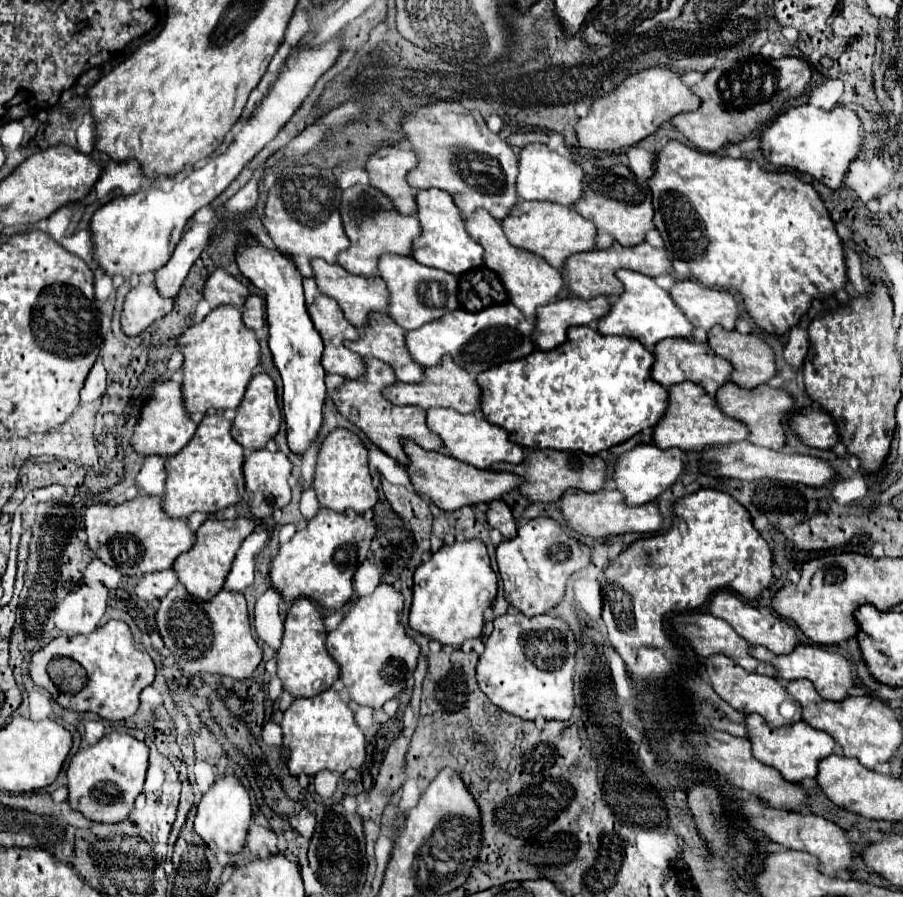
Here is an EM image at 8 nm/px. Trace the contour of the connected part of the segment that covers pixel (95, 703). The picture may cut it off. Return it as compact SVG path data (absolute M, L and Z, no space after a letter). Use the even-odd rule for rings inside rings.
M109 620L105 626L93 630L87 636L57 636L45 648L37 650L29 664L31 678L39 678L47 674L47 664L55 656L67 656L79 662L87 672L87 682L81 688L81 698L55 698L63 708L75 712L93 712L105 720L125 720L133 716L139 708L139 694L145 686L149 686L155 678L155 664L145 654L131 636L131 630L125 622ZM61 650L61 652L59 652Z

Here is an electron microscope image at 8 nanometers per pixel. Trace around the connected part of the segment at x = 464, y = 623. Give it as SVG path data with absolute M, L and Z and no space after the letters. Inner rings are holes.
M481 540L441 546L415 570L409 626L441 646L461 648L465 640L481 636L483 612L491 606L495 594L497 574L491 570L487 548Z

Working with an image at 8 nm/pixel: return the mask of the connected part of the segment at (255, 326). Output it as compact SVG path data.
M258 294L249 295L243 306L243 324L249 330L259 330L265 322L264 298Z

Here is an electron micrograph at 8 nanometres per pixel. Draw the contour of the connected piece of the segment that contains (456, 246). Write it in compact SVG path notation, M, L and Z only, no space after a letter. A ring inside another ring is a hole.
M435 188L419 190L415 194L415 202L417 202L417 214L415 216L419 218L421 234L419 234L419 238L413 240L411 256L417 262L431 266L431 268L445 270L449 274L457 274L457 276L467 272L467 270L473 270L475 266L481 266L483 248L477 242L473 242L469 238L469 234L465 232L461 212L447 192L441 192Z

